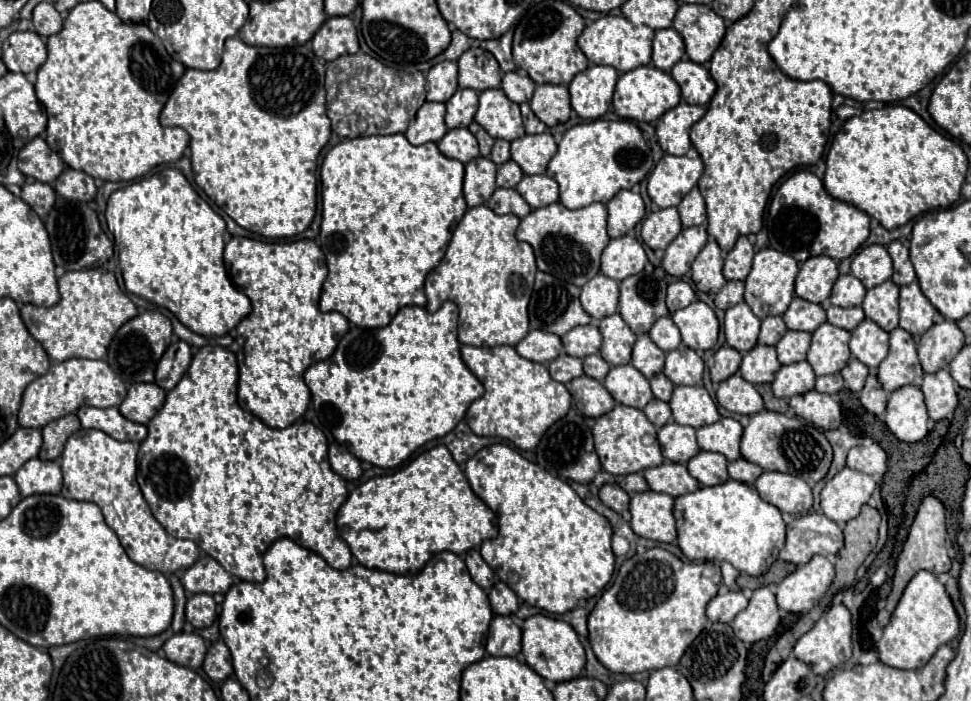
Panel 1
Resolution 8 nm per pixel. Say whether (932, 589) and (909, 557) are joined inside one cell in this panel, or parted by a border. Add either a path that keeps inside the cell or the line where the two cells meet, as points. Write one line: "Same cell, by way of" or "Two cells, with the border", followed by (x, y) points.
Two cells, with the border (888, 615), (892, 614), (895, 610), (905, 587), (907, 587), (907, 583), (919, 571), (930, 571), (940, 577)

